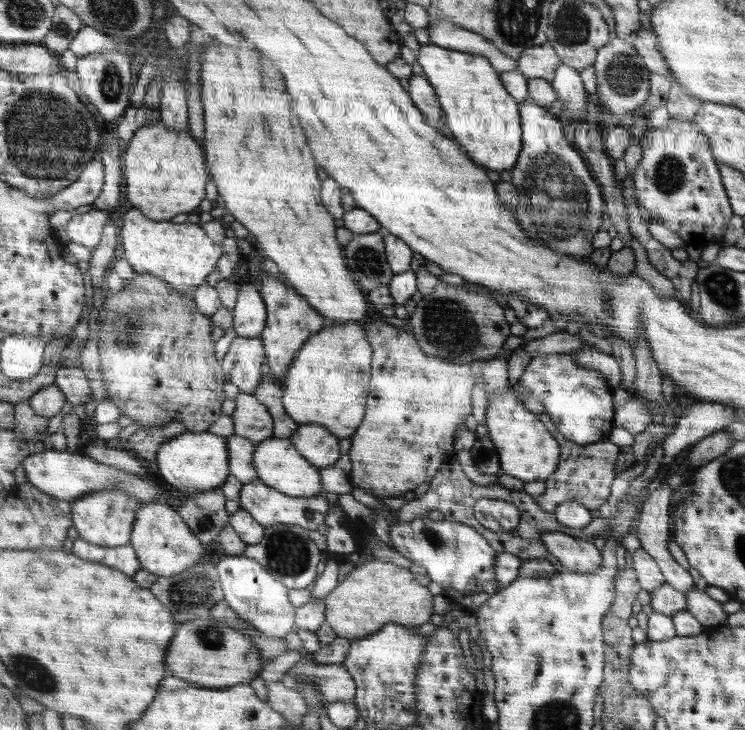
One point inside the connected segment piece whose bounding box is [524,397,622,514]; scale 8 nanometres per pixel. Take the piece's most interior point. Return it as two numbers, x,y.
587,472

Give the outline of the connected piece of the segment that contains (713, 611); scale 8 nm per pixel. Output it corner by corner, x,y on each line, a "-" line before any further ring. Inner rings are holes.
697,588
686,592
685,595
686,610
693,614
705,629
719,628
722,624
726,624
729,615
724,612
722,603

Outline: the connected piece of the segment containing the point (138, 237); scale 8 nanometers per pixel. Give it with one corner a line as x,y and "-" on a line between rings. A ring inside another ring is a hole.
135,207
125,214
123,221
121,236
125,255
137,272
158,275
185,294
193,294
199,286
205,285
225,254
223,245
216,242
200,223
188,220
185,223
158,222

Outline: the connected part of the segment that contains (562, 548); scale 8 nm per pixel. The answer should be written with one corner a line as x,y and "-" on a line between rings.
546,532
542,534
538,541
540,549
544,553
553,554
561,562
562,571
570,572
596,572
598,568
602,568
604,554
600,551
593,542
586,539
580,539
568,534
560,532

